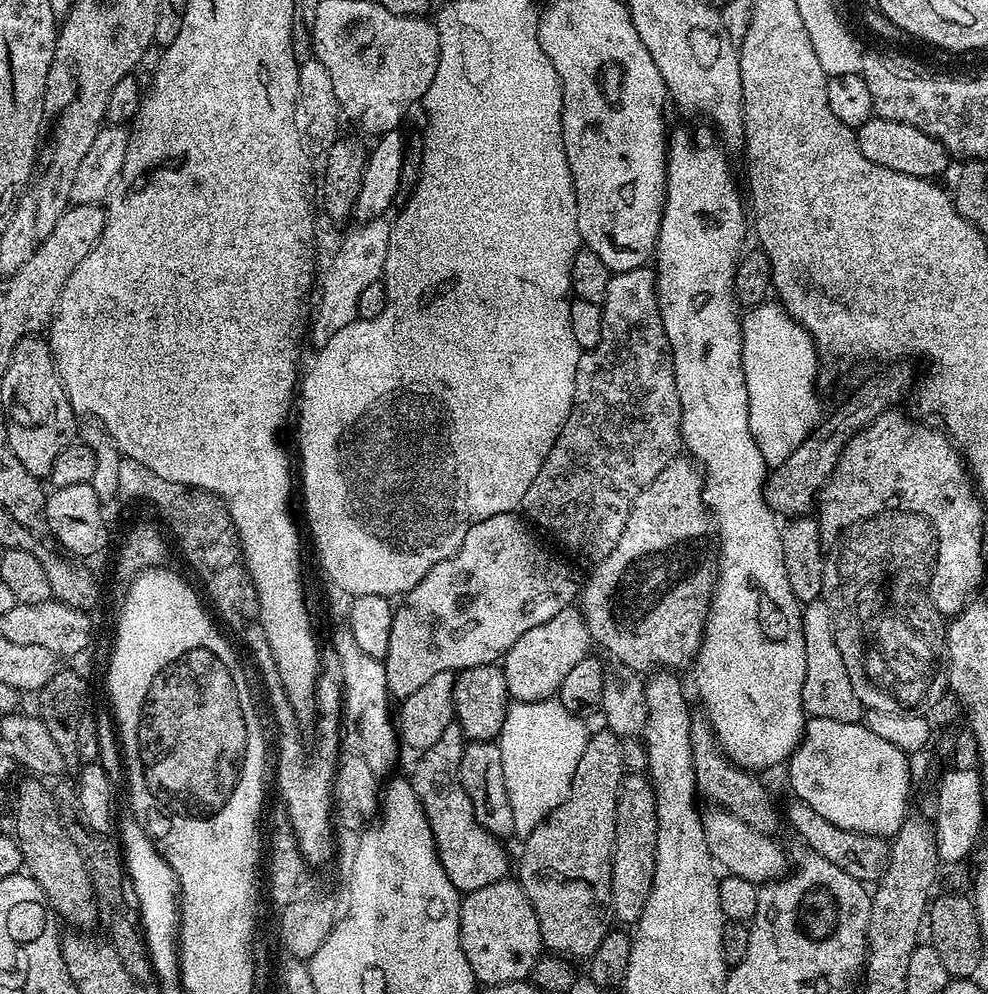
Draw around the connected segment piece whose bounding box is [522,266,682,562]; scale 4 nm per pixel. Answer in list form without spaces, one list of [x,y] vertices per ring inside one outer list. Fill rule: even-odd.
[[[648,266],[617,272],[610,278],[602,305],[602,338],[598,338],[598,346],[581,351],[574,396],[592,396],[592,400],[600,396],[600,404],[580,404],[584,412],[612,412],[612,392],[616,392],[616,384],[620,384],[620,448],[604,448],[604,444],[612,444],[612,432],[604,432],[604,428],[600,428],[600,440],[592,440],[592,444],[600,444],[600,448],[552,448],[546,462],[542,462],[542,470],[538,470],[534,482],[530,482],[522,505],[523,515],[537,529],[553,532],[570,551],[591,562],[606,559],[610,550],[618,546],[618,538],[622,538],[626,518],[638,494],[670,466],[682,448],[682,406],[674,378],[672,351],[660,317],[656,274]]]

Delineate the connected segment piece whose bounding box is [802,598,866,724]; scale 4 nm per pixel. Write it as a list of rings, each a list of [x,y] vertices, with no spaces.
[[[823,598],[803,605],[802,634],[806,642],[806,678],[802,682],[802,702],[805,713],[809,717],[834,718],[834,722],[846,722],[847,724],[861,723],[866,711],[861,704],[858,694],[854,694],[854,686],[850,686],[850,678],[844,672],[844,662],[842,660],[842,650],[838,650],[836,645],[836,631],[832,625],[832,611]]]

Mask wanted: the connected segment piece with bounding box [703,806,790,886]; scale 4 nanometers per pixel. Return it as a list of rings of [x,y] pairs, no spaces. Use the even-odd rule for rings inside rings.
[[[712,806],[709,809],[709,812],[707,809],[703,813],[706,846],[710,846],[712,859],[725,873],[746,878],[746,882],[757,886],[779,881],[785,875],[790,860],[784,857],[784,852],[775,844],[775,839],[758,834],[758,830],[742,822],[742,818],[734,818],[734,814],[730,814],[725,808]]]

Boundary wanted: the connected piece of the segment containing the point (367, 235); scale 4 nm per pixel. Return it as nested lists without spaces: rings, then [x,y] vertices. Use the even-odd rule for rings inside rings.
[[[384,218],[365,221],[358,229],[352,231],[333,256],[322,282],[322,303],[312,314],[308,336],[315,349],[321,349],[330,342],[334,334],[358,318],[358,298],[366,287],[383,277],[386,250],[389,248],[389,230],[391,223]]]

